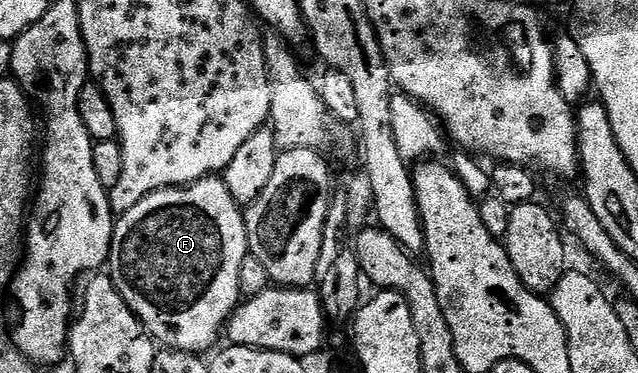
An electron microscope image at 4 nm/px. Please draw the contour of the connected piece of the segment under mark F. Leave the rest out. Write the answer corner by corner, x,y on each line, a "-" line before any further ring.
211,177
189,187
165,187
117,216
108,274
116,289
120,289
120,297
124,297
159,348
206,353
218,335
220,339
231,313
243,298
240,265
244,265
247,254
243,208
228,193
225,178

